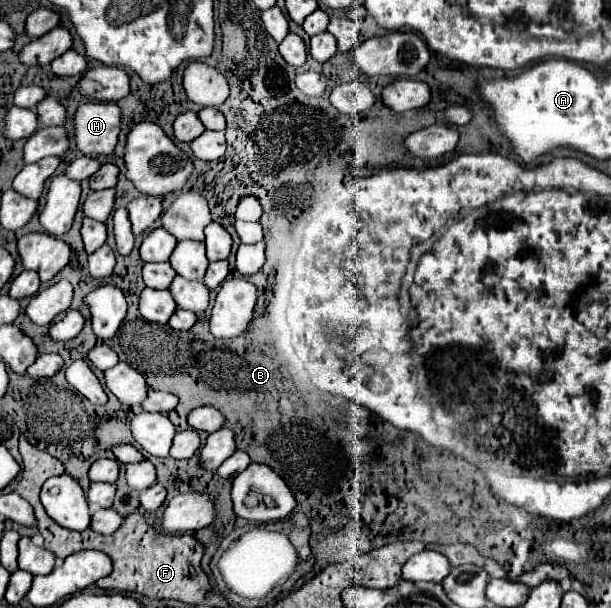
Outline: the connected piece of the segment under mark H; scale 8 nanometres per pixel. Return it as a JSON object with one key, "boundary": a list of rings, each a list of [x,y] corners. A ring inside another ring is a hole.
{"boundary":[[[85,102],[73,116],[75,146],[85,156],[111,154],[119,140],[121,110],[117,104]]]}

